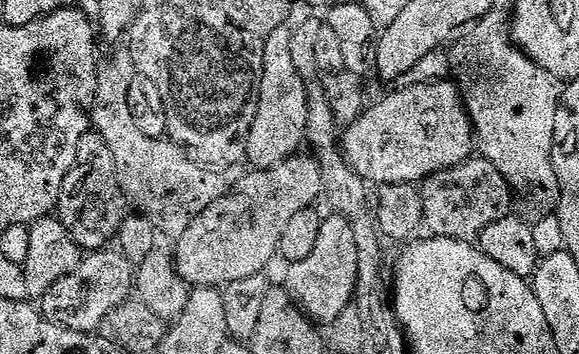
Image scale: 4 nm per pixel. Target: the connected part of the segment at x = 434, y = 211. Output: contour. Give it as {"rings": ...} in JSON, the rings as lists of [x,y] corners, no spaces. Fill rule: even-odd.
{"rings":[[[475,155],[421,183],[424,203],[423,225],[435,239],[474,242],[490,224],[512,212],[511,184],[492,161]]]}

